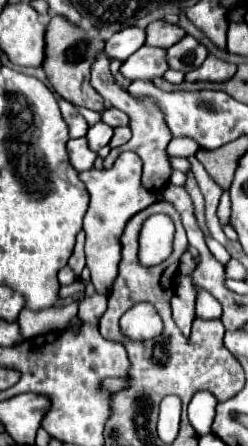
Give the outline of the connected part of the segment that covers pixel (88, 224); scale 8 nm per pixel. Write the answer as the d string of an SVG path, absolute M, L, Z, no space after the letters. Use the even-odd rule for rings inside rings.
M122 152L116 164L110 170L88 170L82 172L80 178L84 180L90 192L90 208L84 216L84 232L86 232L86 266L92 272L92 284L98 294L108 294L112 282L118 274L120 262L120 236L124 232L126 222L138 214L140 210L148 208L156 202L156 196L142 188L142 160L134 152Z

